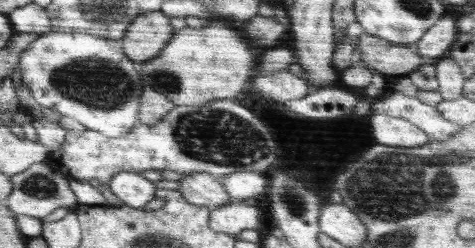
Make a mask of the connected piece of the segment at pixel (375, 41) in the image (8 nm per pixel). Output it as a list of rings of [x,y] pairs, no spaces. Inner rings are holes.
[[[362,34],[354,39],[360,51],[361,63],[369,69],[374,69],[382,75],[408,76],[424,66],[426,59],[411,45],[391,43],[382,37]]]

